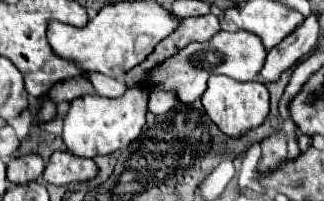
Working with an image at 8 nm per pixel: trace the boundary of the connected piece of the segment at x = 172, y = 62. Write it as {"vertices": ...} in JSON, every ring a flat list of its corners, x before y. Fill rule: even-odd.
{"vertices":[[218,31,210,41,190,43,172,59,166,59,164,63,156,65,148,73,148,83,144,83,144,89,178,91,182,103,192,103,200,99,202,93,206,91,206,81,210,75,228,75,236,81,254,81,260,69,264,67,264,59,266,59,266,49,260,43,258,35,250,31,236,31,236,33]]}

